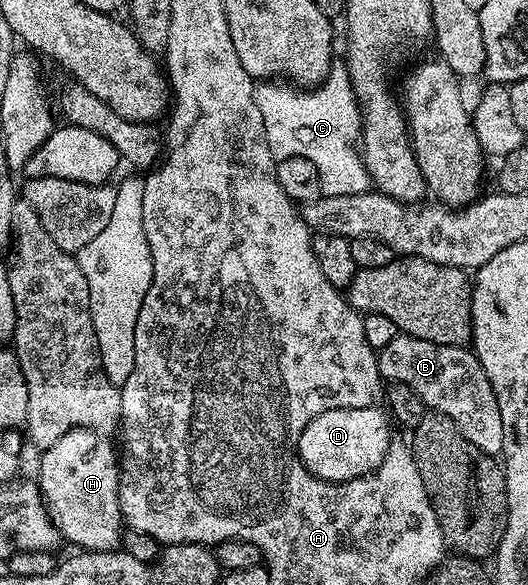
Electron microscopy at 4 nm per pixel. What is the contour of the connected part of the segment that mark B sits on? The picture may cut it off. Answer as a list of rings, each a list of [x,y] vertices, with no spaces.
[[[398,332],[397,337],[391,339],[391,343],[387,343],[387,347],[383,347],[377,353],[377,366],[386,382],[411,387],[411,391],[419,395],[426,410],[447,415],[447,419],[451,419],[463,436],[471,439],[475,447],[479,447],[479,451],[490,455],[500,454],[503,447],[503,419],[499,415],[495,391],[476,353],[459,345],[440,345],[434,341],[412,337],[410,333]]]

